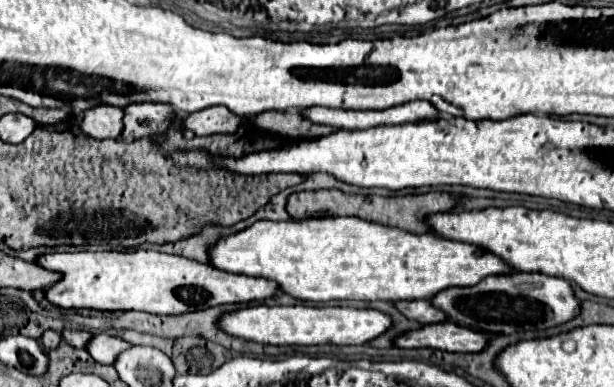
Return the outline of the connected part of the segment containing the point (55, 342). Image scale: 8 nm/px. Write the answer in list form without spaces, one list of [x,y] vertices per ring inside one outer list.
[[[46,331],[44,335],[42,335],[42,345],[44,345],[44,349],[56,349],[58,345],[62,343],[62,335],[60,333],[56,333],[56,331]]]

